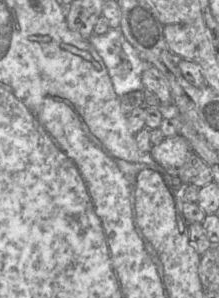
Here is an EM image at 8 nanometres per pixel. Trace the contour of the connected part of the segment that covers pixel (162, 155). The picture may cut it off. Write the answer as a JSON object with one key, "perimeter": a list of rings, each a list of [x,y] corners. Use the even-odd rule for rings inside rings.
{"perimeter":[[[174,135],[165,137],[159,145],[154,145],[150,155],[169,175],[178,176],[192,152],[183,136]]]}

